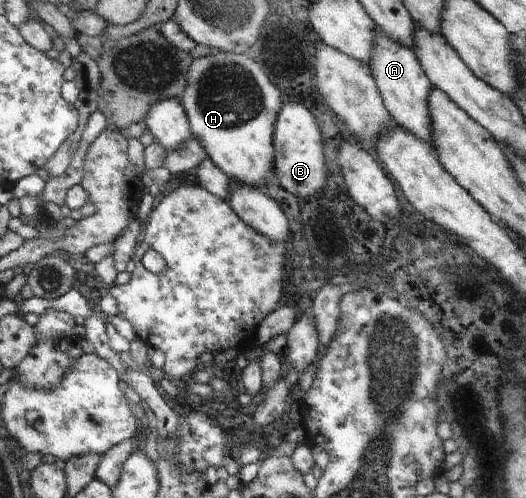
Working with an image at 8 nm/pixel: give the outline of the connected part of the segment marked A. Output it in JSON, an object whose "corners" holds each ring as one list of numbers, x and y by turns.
{"corners":[[375,26,375,45,373,45,369,66,390,117,395,119,399,127,407,129,407,133,413,133,415,139,427,143,429,147,433,146,431,115,429,115,429,105,427,105,427,99,433,87,412,49,391,41,391,37,385,37,383,29]]}

